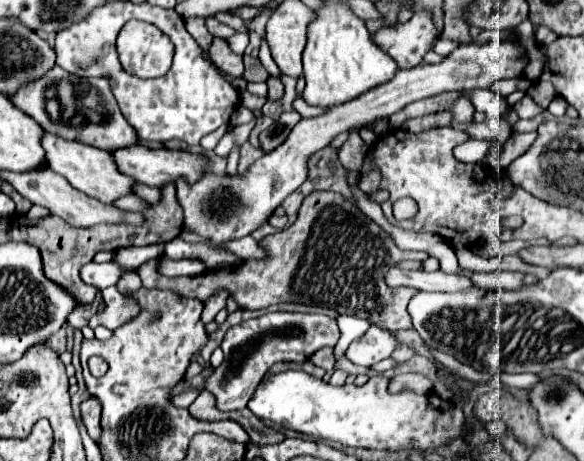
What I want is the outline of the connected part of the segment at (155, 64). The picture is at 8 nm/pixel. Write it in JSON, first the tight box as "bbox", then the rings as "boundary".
{"bbox":[116,21,172,78],"boundary":[[[128,21],[118,33],[116,47],[120,63],[130,75],[157,78],[172,65],[172,41],[158,27],[144,21]]]}

